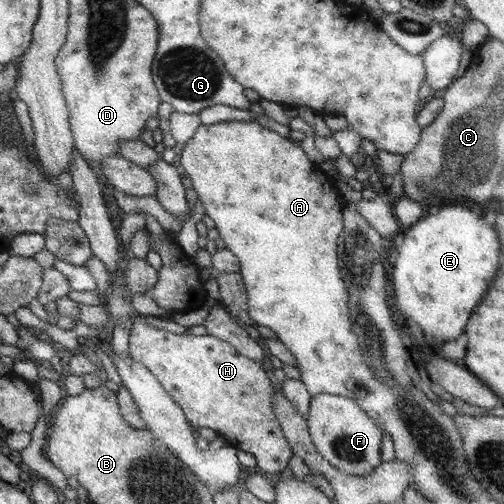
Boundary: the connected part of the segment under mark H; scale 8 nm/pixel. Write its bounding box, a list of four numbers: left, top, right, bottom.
[128,318,295,473]

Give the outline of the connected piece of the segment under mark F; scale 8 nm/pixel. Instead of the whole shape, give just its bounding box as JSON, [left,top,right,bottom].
[308,394,383,476]

